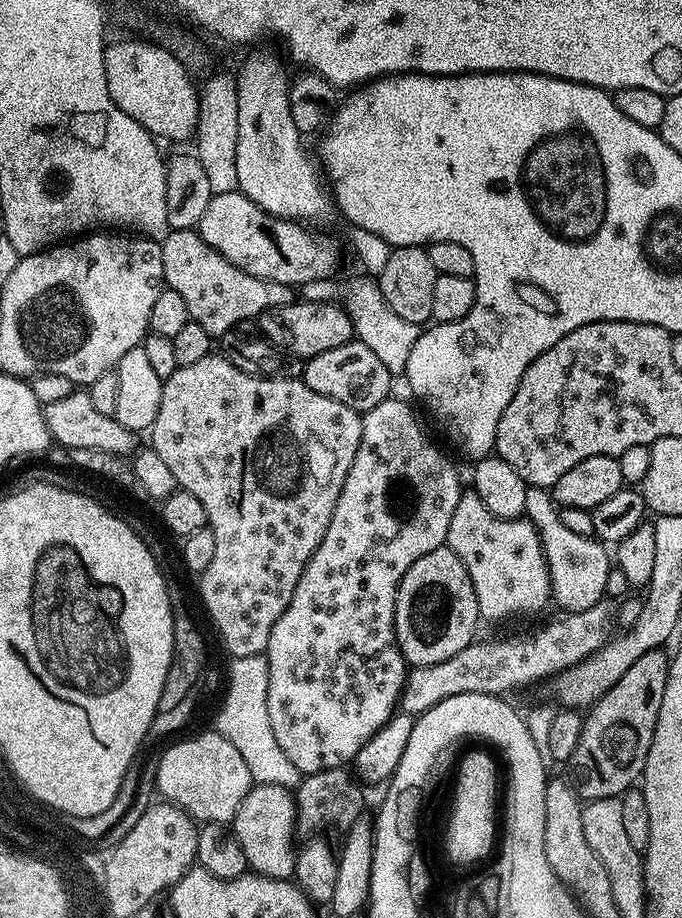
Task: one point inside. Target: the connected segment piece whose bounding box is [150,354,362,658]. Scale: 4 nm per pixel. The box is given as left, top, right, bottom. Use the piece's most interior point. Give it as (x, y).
(266, 456)

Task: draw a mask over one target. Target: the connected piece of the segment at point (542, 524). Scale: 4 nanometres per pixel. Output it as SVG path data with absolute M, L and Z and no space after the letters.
M530 486L526 490L524 516L534 525L540 535L552 583L552 600L560 603L564 612L581 612L590 610L590 606L605 599L606 574L610 574L610 570L614 566L609 549L592 536L574 534L567 526L562 526L560 508L552 499L549 489Z

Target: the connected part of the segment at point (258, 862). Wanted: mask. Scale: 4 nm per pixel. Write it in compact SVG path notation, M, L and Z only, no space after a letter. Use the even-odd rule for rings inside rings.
M269 784L253 786L246 798L242 798L242 806L238 806L230 827L246 854L249 869L255 875L287 880L295 873L297 849L292 848L292 843L298 835L298 827L293 789Z

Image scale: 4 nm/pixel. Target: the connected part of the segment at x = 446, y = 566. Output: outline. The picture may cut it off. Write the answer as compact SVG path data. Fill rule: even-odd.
M446 546L430 550L430 554L422 554L422 558L406 570L396 591L394 622L396 641L409 665L430 666L454 658L458 650L473 643L476 623L481 620L470 574L454 550Z

